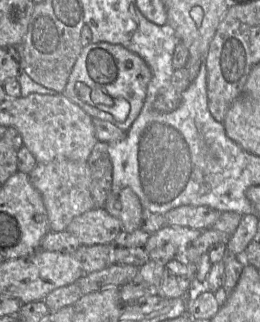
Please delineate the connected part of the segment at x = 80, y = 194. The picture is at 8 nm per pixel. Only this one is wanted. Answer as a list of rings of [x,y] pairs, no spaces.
[[[54,160],[38,163],[29,173],[32,185],[40,193],[49,221],[49,231],[66,231],[70,222],[95,208],[91,195],[91,175],[87,162]]]

